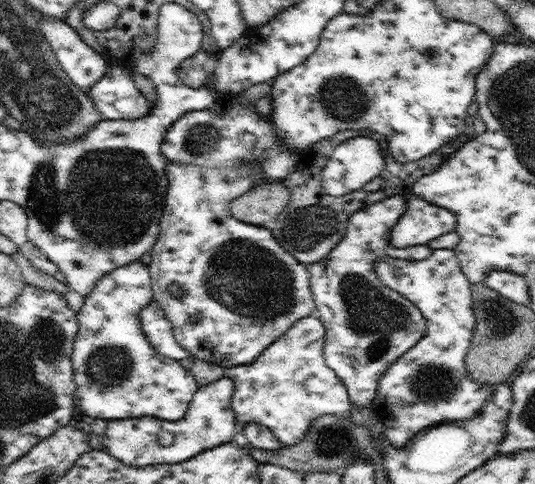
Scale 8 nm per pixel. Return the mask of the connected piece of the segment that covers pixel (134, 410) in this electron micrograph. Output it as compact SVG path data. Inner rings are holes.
M137 260L106 273L84 297L84 304L76 313L79 331L73 345L73 380L77 386L78 411L93 419L129 419L153 416L167 421L181 419L188 410L198 385L192 371L183 368L175 359L160 355L143 335L139 314L153 300L150 269Z

